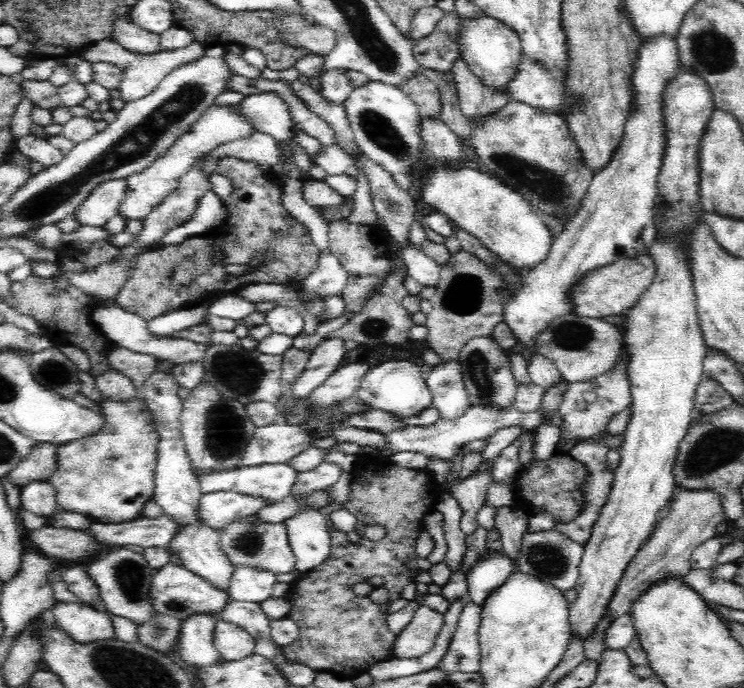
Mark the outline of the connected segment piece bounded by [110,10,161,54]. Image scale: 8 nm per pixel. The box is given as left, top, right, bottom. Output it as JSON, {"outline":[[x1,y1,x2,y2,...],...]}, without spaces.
{"outline":[[130,10,128,12,125,11,122,15,118,15,116,22,114,22,114,28,112,28,112,32,110,33,111,40,113,42,118,42,120,46,126,48,126,50,131,50,132,52,151,54,152,52,161,50,161,35,142,29,131,20,129,14]]}

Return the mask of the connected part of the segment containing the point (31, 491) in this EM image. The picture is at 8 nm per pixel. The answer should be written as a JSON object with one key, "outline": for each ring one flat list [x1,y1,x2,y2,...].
{"outline":[[49,481,28,482,21,488,22,507,38,517,50,518,56,514,57,489]]}

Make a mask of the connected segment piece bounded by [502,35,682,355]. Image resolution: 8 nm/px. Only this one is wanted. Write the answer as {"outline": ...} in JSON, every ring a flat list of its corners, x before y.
{"outline":[[661,35,656,39,651,39,650,41,642,41,640,44,640,50,638,50,639,54,637,57,637,62,635,63,635,72,632,78,632,85,634,85,634,95,636,98,632,100,632,112,628,114,628,118,626,118,625,125,625,138,622,140,622,143,618,148,616,148,616,152,612,154,612,160,597,172,593,179,591,180,590,186,587,188,587,193,585,199,582,201,580,208,573,214,572,218,568,220,568,224,566,224,566,228,560,232,559,236,553,238,550,250,548,251,547,257,538,265,534,270,527,270,527,274,523,274,523,280,520,281,522,286,516,290,516,292,512,292,510,296,507,296,504,300,504,322,509,326,514,334,517,343,523,343,525,348,531,351,532,355,536,354,535,352,535,336,543,329,547,327,547,324,554,319,557,319,557,316,562,316,565,314,573,314,573,304,571,304,571,300,569,300,569,294,571,293,571,288,584,276,588,274,588,272,592,272,592,270,596,270,596,268,602,268,603,266,612,264,617,260,624,258,636,258,636,256,640,256,640,254,649,254,649,250,651,244,655,241,656,238,656,225,654,225,654,200,659,196,658,194,658,173,660,172,660,167,662,166,663,152,665,151,666,146,666,137,664,137,664,115,662,114,662,95,663,90,666,88,666,85,676,76,678,76,678,72,680,72,681,61,679,60,679,52,677,47,677,39,672,39,672,37,668,37,666,35]]}

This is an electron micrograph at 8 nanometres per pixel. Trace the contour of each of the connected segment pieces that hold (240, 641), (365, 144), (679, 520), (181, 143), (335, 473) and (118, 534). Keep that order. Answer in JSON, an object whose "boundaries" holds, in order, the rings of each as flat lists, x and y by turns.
{"boundaries":[[[224,620,214,628,213,645,228,661,242,661,255,653,254,637,242,627]],[[368,81,354,88,346,100,345,109,356,144,368,159,390,174,402,172,409,176,414,172,414,164,418,162,422,150,422,117,418,105,401,88,384,82]],[[681,490,674,494,670,514,656,526,656,530,640,551,628,564,618,588,610,600,607,614,603,618,619,618,630,612,634,600,640,598,648,588,652,588,656,582,664,578,683,578,688,574,694,574,690,564,691,555,700,544,710,538,717,537,718,524,728,521,725,517,722,495,710,490]],[[212,104,192,125,191,130,186,131,181,138,178,138,178,141,166,151,164,156,154,160,154,164,150,164,146,170,142,170,138,174,124,178,128,183,128,190,120,204,120,215,126,220,142,221,142,218,146,218,168,194,172,194,178,188,180,179,194,166,197,158,208,154,218,146,250,138,256,132,250,121,232,105,226,107]],[[331,462,319,464,316,468,307,472,300,472,298,480,292,488,292,496,314,495,317,491,324,491,334,486,343,473,342,469]],[[170,516,160,518,139,517,124,523,98,523,90,525,84,532,111,548,137,545,144,549,160,546,168,549,179,534,180,525]]]}

